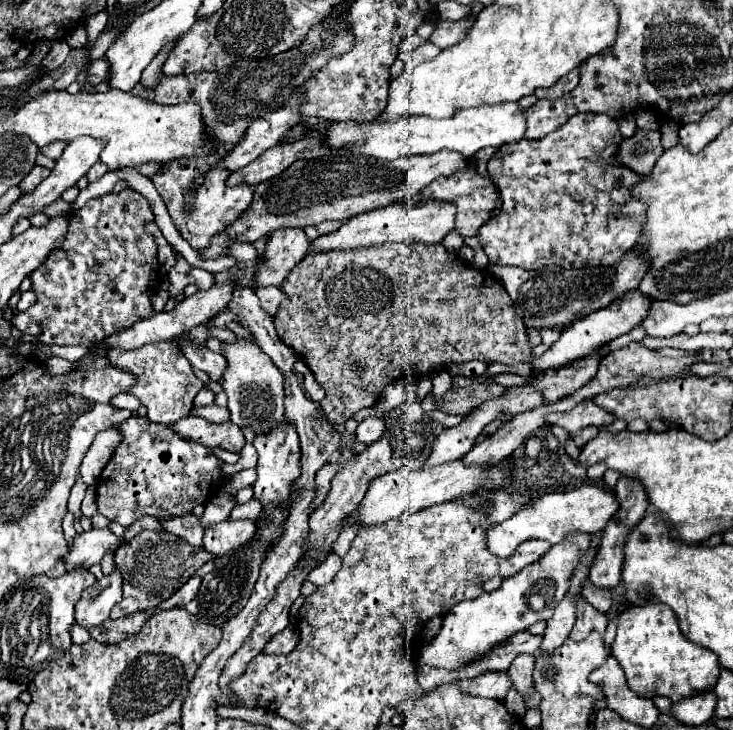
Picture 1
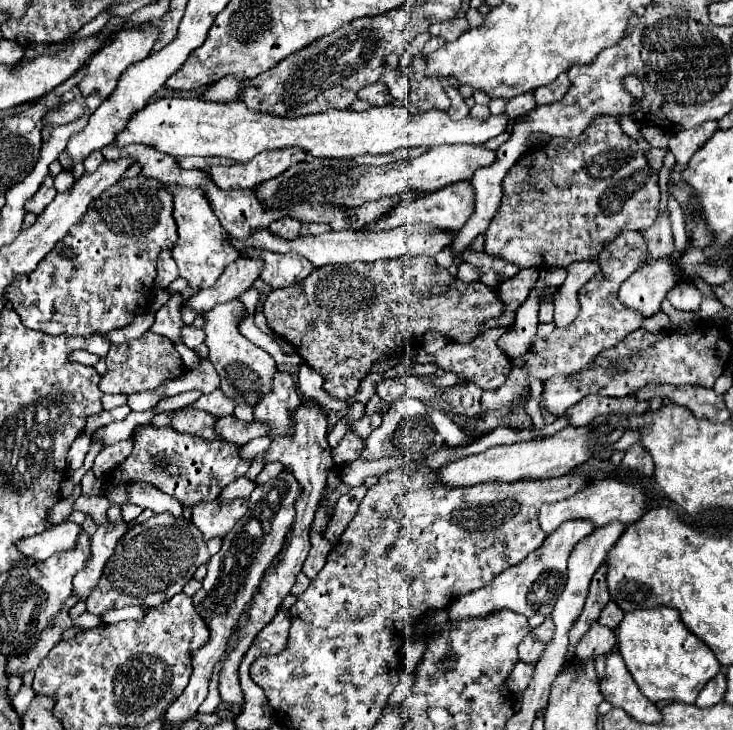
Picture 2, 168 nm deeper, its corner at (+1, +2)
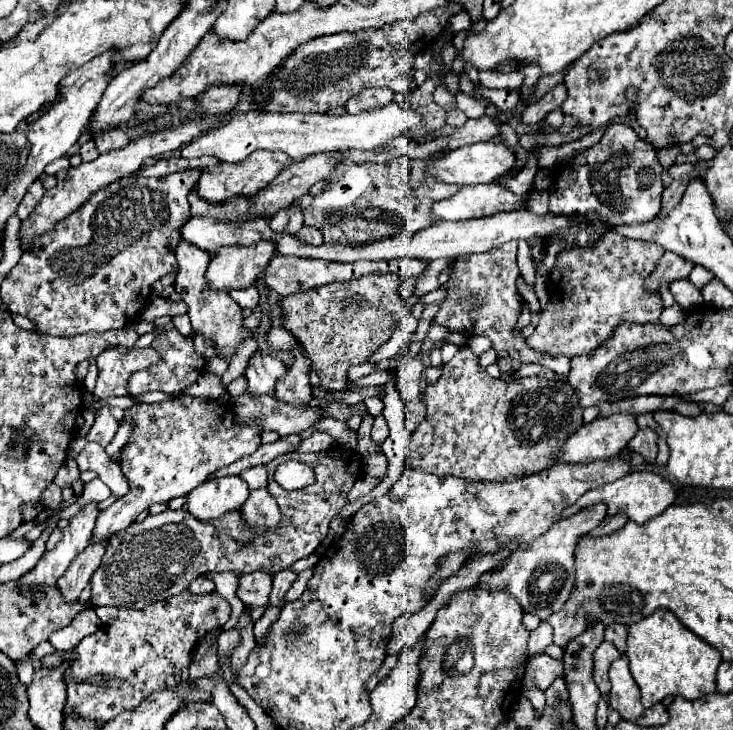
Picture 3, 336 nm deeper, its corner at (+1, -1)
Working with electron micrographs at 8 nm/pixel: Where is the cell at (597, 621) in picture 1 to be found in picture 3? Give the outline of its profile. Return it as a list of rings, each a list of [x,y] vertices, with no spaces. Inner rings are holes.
[[[603,641],[601,647],[597,647],[597,651],[595,651],[595,671],[593,671],[593,679],[595,679],[595,683],[599,685],[605,701],[609,699],[609,677],[607,677],[607,671],[609,671],[609,667],[611,667],[611,663],[613,663],[615,659],[619,659],[619,657],[621,657],[619,651],[617,651],[611,643],[607,643],[607,641]]]

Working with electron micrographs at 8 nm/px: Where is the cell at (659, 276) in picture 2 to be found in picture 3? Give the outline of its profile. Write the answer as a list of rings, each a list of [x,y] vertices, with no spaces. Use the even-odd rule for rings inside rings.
[[[665,251],[665,255],[661,257],[657,269],[655,269],[653,275],[647,279],[645,289],[647,289],[647,291],[657,291],[661,279],[665,279],[665,281],[669,281],[669,283],[675,281],[675,279],[685,279],[685,277],[689,277],[689,273],[691,273],[693,267],[695,267],[695,265],[689,263],[687,259],[681,259],[679,255],[673,255],[673,253]]]

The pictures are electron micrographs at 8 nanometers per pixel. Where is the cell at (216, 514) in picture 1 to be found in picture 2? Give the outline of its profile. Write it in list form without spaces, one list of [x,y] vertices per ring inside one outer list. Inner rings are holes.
[[[237,478],[233,484],[225,486],[223,492],[219,494],[219,502],[233,502],[239,498],[249,498],[249,494],[255,490],[255,482],[243,478]]]

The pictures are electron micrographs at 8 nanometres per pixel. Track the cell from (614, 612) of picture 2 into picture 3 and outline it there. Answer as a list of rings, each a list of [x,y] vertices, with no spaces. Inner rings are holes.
[[[609,625],[605,627],[605,641],[613,643],[619,653],[625,653],[625,639],[627,639],[627,627],[625,625]]]

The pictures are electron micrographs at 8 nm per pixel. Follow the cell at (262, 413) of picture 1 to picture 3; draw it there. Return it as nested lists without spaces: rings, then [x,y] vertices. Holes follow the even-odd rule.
[[[181,241],[177,247],[177,261],[179,261],[179,273],[175,279],[175,291],[181,295],[181,299],[189,307],[189,317],[193,325],[193,333],[205,335],[207,339],[213,339],[217,345],[217,355],[223,359],[231,359],[237,351],[239,343],[245,341],[251,333],[243,327],[243,315],[241,307],[229,297],[227,291],[209,291],[209,283],[205,279],[207,267],[209,267],[211,255],[193,247],[187,241]]]

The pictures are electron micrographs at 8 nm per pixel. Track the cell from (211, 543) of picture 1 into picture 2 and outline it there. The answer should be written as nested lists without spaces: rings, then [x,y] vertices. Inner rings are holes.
[[[217,500],[203,502],[193,508],[193,524],[201,530],[205,540],[211,538],[223,538],[229,534],[237,520],[245,516],[247,512],[247,500],[235,500],[231,504],[221,504]]]

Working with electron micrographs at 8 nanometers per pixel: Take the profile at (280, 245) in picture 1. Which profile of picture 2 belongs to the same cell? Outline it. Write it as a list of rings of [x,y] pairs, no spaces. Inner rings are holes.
[[[289,216],[277,220],[269,226],[269,232],[273,232],[275,236],[279,236],[283,240],[295,240],[299,236],[299,230],[301,230],[301,222],[295,218],[289,218]]]

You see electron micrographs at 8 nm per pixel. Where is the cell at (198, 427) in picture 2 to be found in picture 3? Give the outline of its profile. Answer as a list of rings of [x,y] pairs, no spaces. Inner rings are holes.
[[[181,395],[177,399],[167,399],[167,401],[151,403],[151,405],[145,405],[145,403],[133,405],[131,409],[125,411],[123,419],[133,423],[131,437],[123,445],[121,459],[119,459],[121,473],[125,475],[125,479],[129,483],[129,493],[123,495],[121,499],[117,499],[111,507],[99,511],[97,525],[93,531],[93,539],[97,539],[97,541],[107,539],[107,537],[115,535],[117,531],[127,529],[141,511],[149,509],[149,505],[167,503],[173,497],[187,495],[193,487],[207,481],[217,469],[255,453],[257,447],[261,445],[261,433],[259,433],[257,423],[237,423],[235,415],[233,415],[233,405],[219,401],[219,399],[199,399],[199,397],[191,397],[191,395]]]

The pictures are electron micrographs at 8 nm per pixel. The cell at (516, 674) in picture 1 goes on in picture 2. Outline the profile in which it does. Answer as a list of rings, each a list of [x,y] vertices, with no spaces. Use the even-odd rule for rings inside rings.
[[[527,634],[525,640],[519,644],[519,660],[525,664],[535,664],[541,658],[543,648],[545,648],[545,644],[537,642],[531,634]]]

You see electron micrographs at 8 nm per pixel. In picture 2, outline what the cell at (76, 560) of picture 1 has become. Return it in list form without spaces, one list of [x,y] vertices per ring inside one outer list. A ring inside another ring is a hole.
[[[67,520],[57,526],[51,526],[43,534],[19,540],[17,546],[25,556],[31,556],[33,560],[39,562],[39,560],[47,560],[53,554],[73,550],[73,544],[77,544],[79,532],[81,532],[81,526]]]

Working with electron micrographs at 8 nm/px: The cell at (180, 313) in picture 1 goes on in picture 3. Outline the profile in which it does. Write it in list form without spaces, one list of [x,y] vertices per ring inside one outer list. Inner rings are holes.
[[[273,241],[253,243],[249,247],[221,247],[221,251],[211,257],[207,269],[209,287],[223,291],[251,287],[273,255]]]

